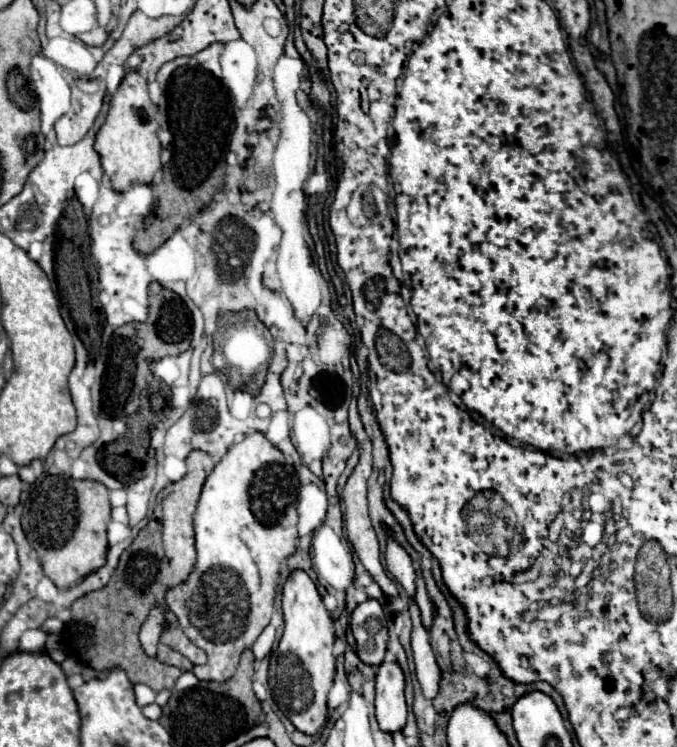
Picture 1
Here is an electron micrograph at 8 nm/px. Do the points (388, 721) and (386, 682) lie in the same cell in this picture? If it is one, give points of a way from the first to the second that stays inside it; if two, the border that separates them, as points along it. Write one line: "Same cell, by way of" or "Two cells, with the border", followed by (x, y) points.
Same cell, by way of (392, 702)

